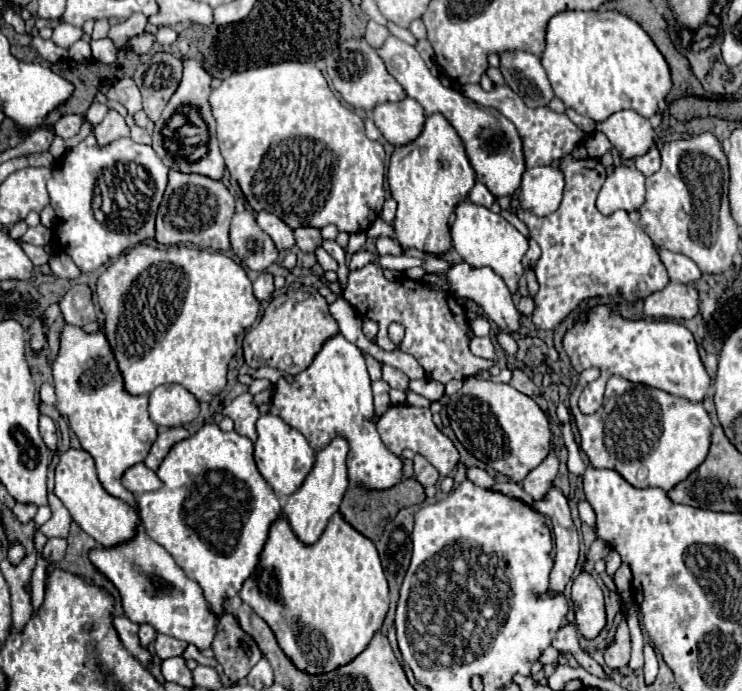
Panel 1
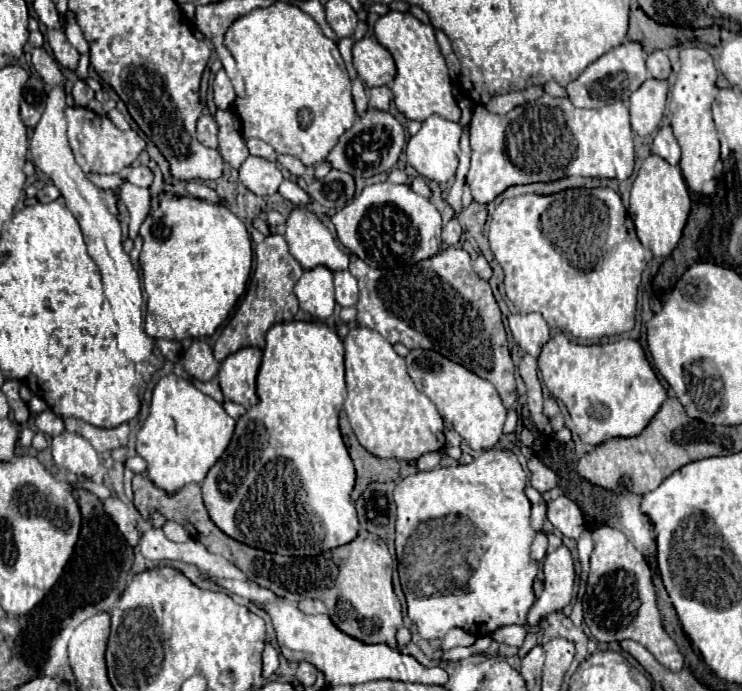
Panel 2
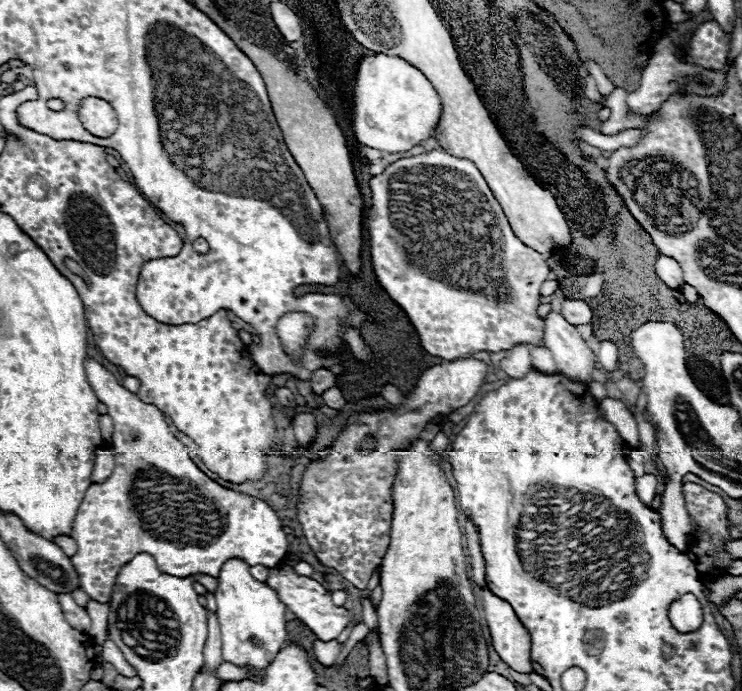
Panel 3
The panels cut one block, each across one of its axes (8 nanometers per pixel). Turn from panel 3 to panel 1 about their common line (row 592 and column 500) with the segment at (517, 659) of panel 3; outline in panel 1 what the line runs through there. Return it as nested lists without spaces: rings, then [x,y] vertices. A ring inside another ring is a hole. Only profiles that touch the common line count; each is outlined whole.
[[[504,482],[504,484],[494,484],[492,486],[492,490],[494,492],[500,492],[500,494],[504,494],[504,496],[512,496],[514,500],[524,500],[524,504],[528,504],[530,508],[534,506],[534,500],[518,486],[518,484],[514,484],[514,482]]]

